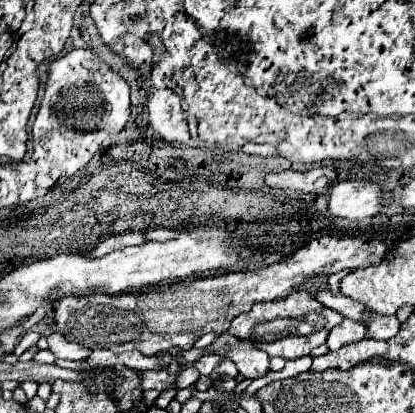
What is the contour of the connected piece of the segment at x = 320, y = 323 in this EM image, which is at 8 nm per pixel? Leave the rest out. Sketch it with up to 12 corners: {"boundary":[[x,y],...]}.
{"boundary":[[310,292],[256,303],[228,333],[294,360],[342,314]]}

